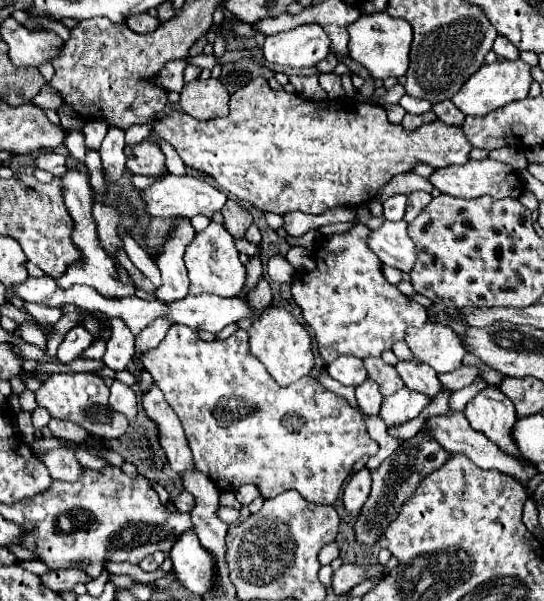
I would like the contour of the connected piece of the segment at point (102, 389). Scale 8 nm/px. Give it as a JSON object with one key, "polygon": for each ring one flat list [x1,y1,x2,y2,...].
{"polygon":[[52,373,36,391,36,403,38,407,44,407,50,417,56,419,66,419,72,421,76,425,80,425,82,429,86,429,88,433,100,437,100,439,118,439,126,427,128,421,124,415,118,415,110,405,108,405,108,387,104,385,104,381,94,375,94,373]]}

